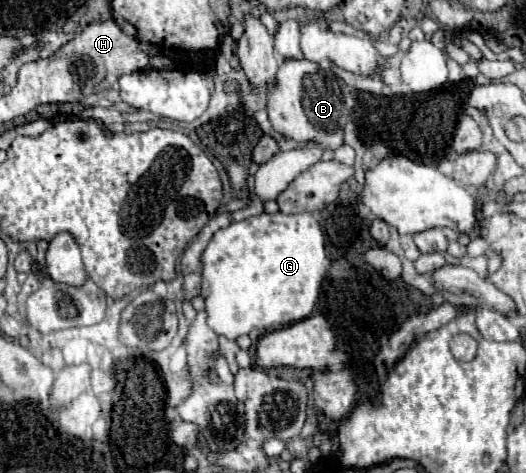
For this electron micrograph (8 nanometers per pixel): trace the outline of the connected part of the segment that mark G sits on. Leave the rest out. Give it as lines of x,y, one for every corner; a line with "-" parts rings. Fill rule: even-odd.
261,213
233,223
213,235
201,261
207,323
231,341
251,329
271,331
309,317
331,263
313,213

